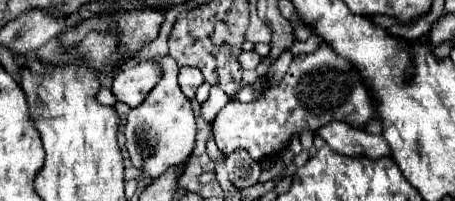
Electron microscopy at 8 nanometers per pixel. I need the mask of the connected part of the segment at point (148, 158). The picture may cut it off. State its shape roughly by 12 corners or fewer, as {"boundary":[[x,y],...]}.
{"boundary":[[162,69],[148,97],[128,113],[130,159],[150,179],[194,149],[194,113]]}

